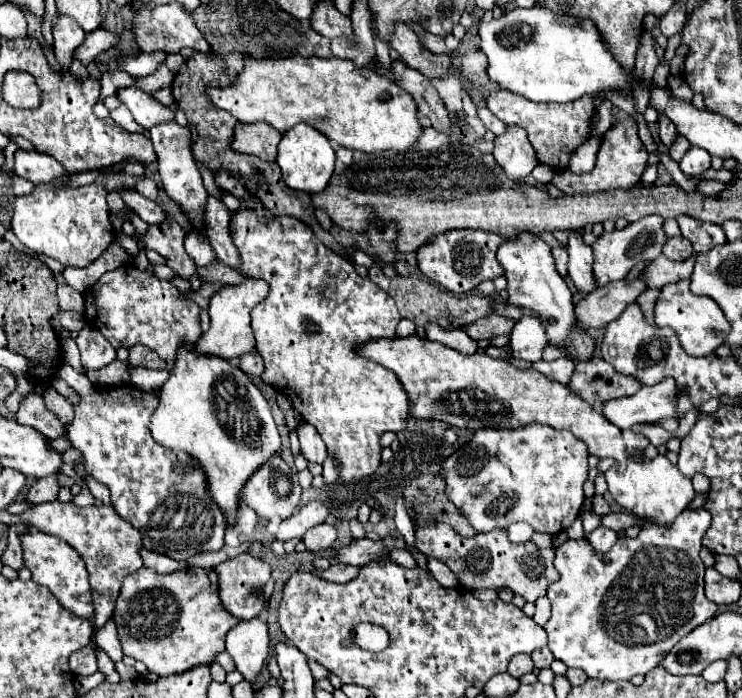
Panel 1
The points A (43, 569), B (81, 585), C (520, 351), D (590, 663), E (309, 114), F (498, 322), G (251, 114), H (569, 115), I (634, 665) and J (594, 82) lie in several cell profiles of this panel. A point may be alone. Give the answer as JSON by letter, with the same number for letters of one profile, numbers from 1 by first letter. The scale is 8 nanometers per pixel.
{"A":1,"B":1,"C":2,"D":3,"E":4,"F":5,"G":4,"H":6,"I":3,"J":7}

